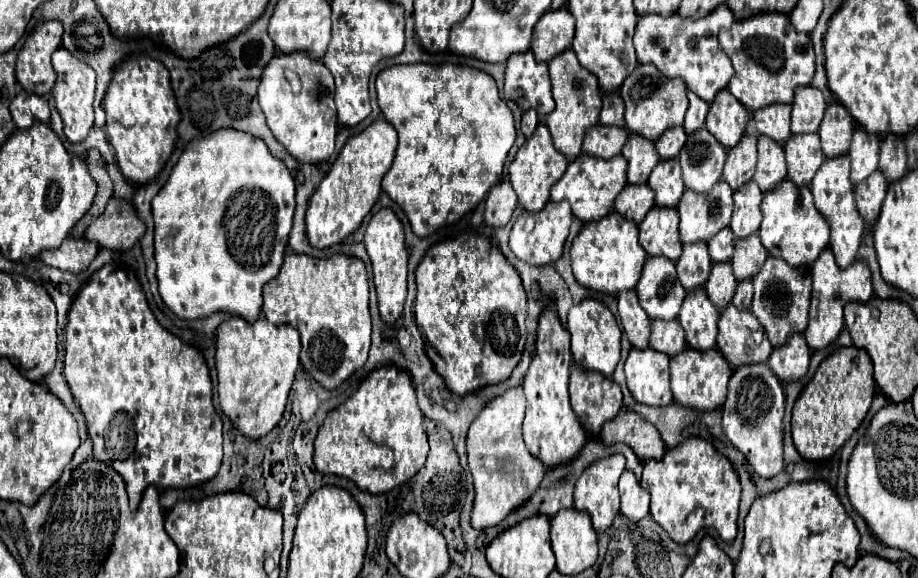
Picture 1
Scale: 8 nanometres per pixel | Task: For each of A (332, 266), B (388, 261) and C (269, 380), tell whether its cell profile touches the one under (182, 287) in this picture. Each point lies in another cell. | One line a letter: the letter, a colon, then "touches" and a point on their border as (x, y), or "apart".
A: touches (269, 281)
B: apart
C: touches (245, 319)

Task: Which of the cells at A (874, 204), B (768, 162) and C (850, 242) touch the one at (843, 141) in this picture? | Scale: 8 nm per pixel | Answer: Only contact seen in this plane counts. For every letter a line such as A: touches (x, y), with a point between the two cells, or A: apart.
A: apart
B: apart
C: touches (836, 156)

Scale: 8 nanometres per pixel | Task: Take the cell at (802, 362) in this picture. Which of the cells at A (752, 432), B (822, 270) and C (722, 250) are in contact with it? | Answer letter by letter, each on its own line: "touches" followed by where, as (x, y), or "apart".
A: touches (773, 373)
B: touches (807, 342)
C: apart

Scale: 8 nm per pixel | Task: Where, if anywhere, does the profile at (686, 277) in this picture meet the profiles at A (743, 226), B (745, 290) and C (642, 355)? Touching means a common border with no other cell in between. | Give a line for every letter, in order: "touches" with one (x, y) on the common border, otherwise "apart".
A: apart
B: apart
C: apart

